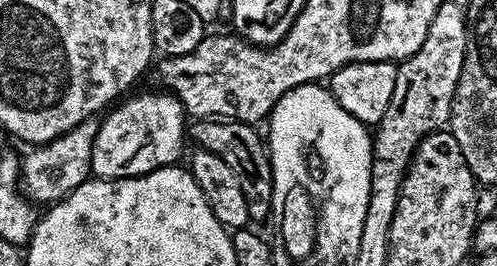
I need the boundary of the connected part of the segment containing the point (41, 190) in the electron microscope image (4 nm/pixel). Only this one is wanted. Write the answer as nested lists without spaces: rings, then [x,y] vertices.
[[[86,119],[76,129],[70,129],[50,143],[37,144],[20,163],[20,179],[24,184],[25,194],[35,205],[53,205],[60,202],[68,193],[85,183],[92,175],[92,145],[98,132],[99,120]]]

